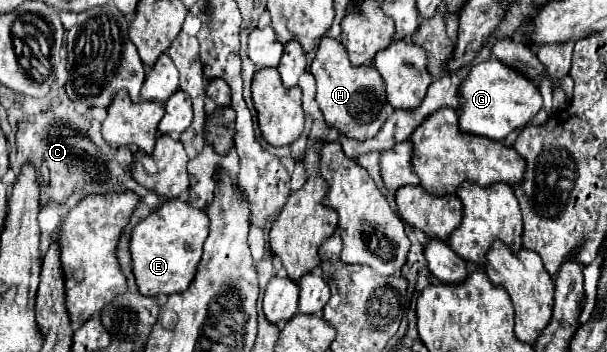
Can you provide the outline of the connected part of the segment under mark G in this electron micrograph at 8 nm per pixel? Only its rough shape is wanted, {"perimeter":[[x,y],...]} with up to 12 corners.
{"perimeter":[[494,57],[460,83],[458,127],[504,141],[542,107]]}

